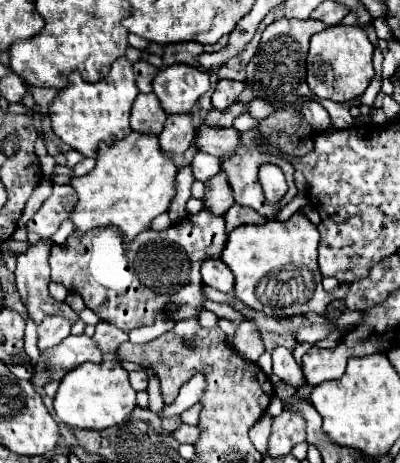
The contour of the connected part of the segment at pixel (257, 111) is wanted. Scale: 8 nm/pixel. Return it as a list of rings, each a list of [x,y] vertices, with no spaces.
[[[254,98],[254,100],[248,104],[248,112],[250,112],[254,118],[258,118],[258,120],[270,116],[270,114],[276,112],[276,110],[280,110],[280,108],[278,108],[278,106],[272,106],[272,102],[264,102],[262,98]]]

